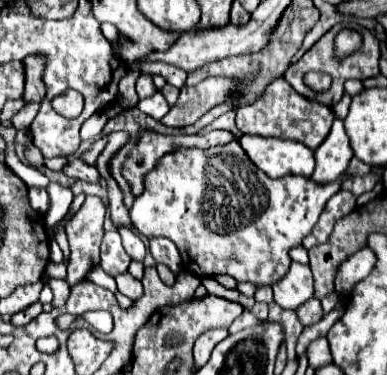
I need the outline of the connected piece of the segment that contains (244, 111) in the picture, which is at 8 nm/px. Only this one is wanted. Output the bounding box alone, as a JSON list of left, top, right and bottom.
[236,78,334,150]

